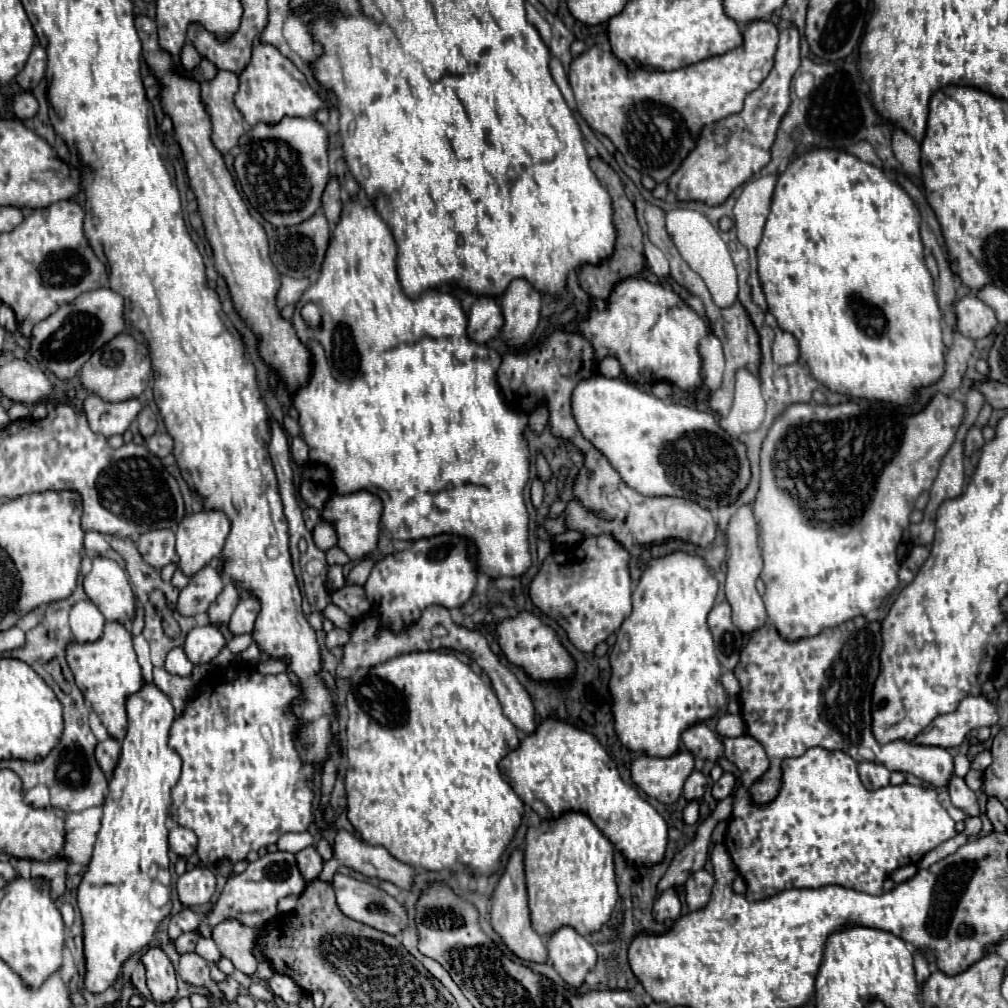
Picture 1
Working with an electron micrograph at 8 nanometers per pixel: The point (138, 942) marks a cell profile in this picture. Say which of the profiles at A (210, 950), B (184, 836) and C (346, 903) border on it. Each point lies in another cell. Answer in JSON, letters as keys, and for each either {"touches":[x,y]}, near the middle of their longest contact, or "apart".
{"A":"apart","B":{"touches":[167,838]},"C":"apart"}

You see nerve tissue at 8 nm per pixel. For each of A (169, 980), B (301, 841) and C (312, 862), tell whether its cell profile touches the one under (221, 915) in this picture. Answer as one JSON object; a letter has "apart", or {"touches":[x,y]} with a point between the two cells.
{"A":"apart","B":{"touches":[287,850]},"C":{"touches":[299,869]}}

